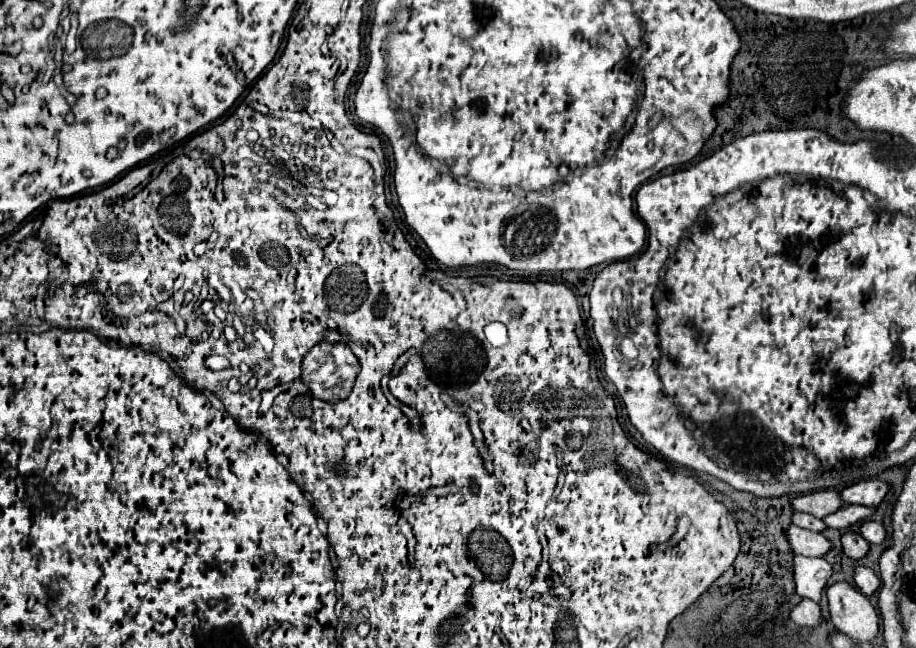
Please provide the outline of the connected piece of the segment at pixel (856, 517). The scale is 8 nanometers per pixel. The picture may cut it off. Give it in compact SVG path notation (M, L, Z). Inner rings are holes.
M845 505L841 507L837 513L831 513L829 517L825 517L823 521L827 523L827 527L833 529L849 529L857 523L867 521L877 509L875 507L863 507L863 505Z

